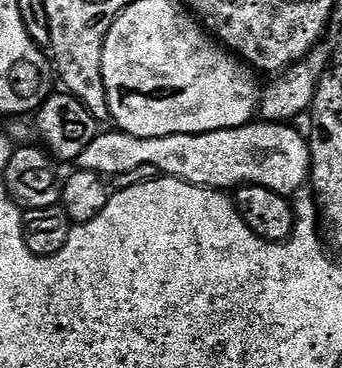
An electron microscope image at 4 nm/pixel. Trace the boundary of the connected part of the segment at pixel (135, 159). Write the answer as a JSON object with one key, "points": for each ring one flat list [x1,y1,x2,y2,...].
{"points":[[251,121,245,127,233,127,227,131,147,139,110,129,107,135,106,132,99,133,76,163,81,170,96,171,103,177,132,173,132,169,140,169,140,165,156,165,163,176,182,179,197,187,237,189,251,183,290,197,293,191,307,186,310,145,307,136,303,132,301,135,290,123]]}

